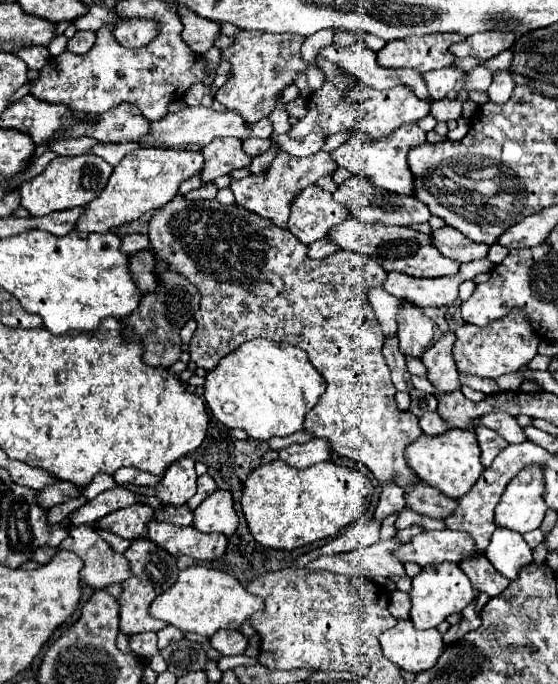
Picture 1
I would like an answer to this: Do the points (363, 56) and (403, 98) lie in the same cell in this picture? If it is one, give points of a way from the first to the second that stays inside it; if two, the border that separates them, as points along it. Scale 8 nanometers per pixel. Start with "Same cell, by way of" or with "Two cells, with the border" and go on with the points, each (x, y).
Two cells, with the border (356, 79), (374, 90), (387, 90), (404, 85), (406, 88), (411, 88), (413, 93), (423, 101), (430, 102)

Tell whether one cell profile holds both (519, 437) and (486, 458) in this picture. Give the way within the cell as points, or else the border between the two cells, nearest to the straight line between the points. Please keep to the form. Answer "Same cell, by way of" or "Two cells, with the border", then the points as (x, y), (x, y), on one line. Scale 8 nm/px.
Two cells, with the border (479, 425), (493, 429), (510, 444)

